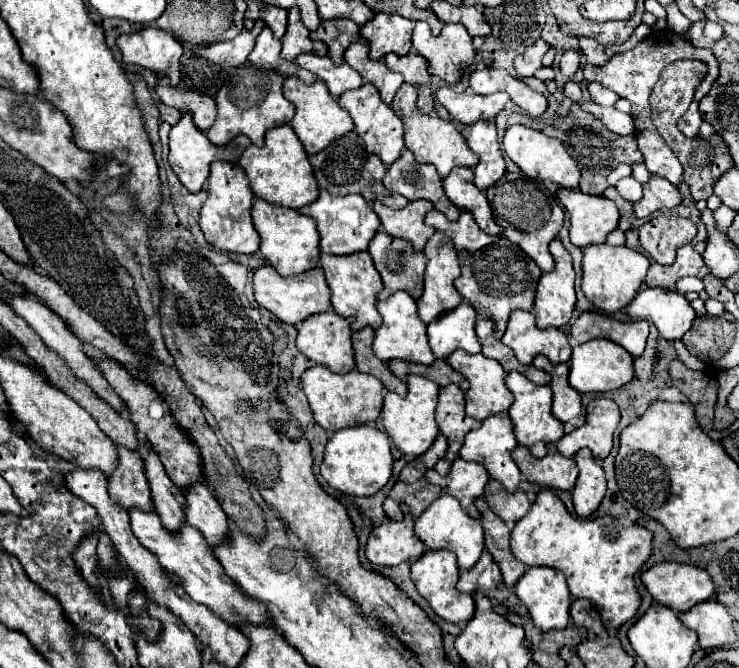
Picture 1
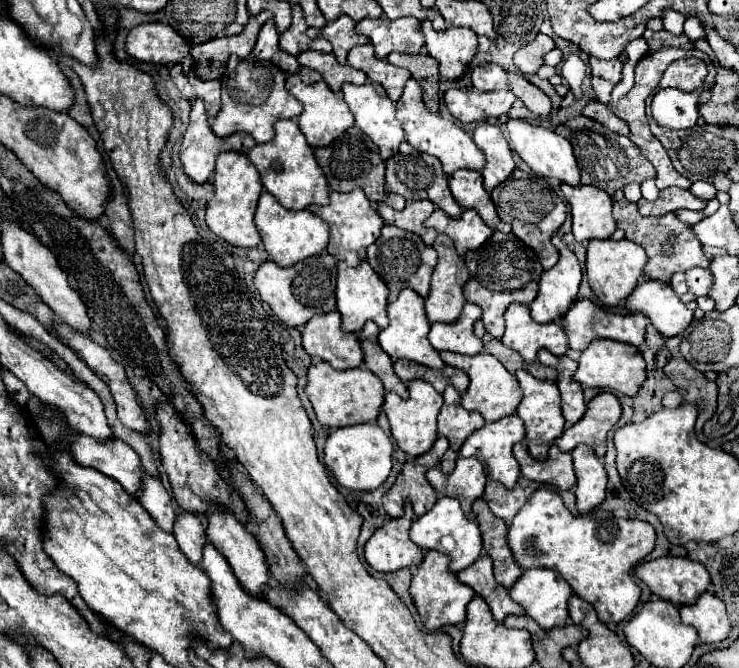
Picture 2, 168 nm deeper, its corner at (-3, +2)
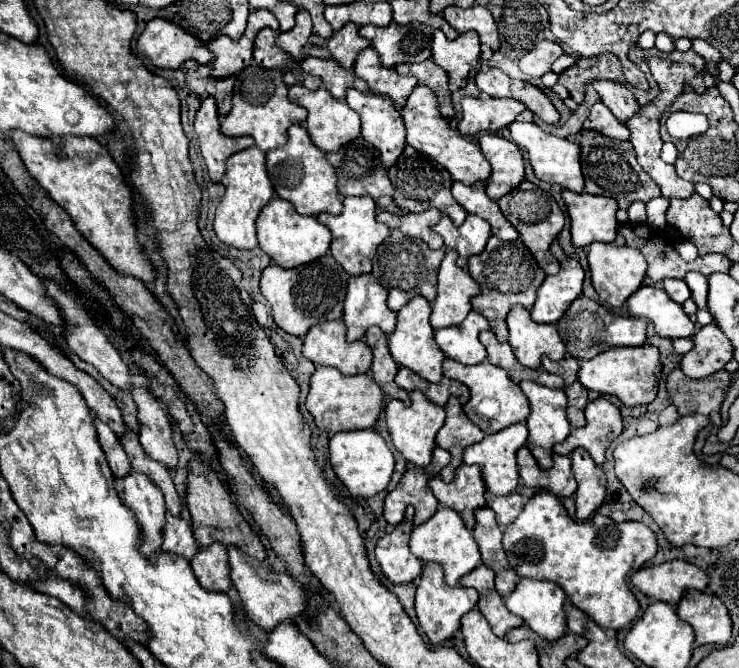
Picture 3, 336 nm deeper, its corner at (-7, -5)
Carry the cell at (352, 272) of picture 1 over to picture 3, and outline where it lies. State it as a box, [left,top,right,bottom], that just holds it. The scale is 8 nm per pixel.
[344,274,396,342]

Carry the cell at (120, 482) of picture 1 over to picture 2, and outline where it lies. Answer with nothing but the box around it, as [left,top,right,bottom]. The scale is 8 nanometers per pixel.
[138,475,178,533]

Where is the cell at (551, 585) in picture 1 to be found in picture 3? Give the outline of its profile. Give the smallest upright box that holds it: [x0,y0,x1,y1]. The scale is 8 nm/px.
[506,578,568,642]

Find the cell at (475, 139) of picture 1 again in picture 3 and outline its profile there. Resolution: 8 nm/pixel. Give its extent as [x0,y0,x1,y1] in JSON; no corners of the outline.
[480,134,524,200]

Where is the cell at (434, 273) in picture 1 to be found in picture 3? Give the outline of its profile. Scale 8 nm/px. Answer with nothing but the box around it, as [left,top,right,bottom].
[430,248,480,330]

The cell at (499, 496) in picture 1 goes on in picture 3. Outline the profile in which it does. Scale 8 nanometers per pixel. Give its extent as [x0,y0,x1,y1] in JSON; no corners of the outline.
[486,492,526,526]

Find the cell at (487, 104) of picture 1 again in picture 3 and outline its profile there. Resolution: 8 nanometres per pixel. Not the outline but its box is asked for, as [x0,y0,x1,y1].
[458,98,524,134]

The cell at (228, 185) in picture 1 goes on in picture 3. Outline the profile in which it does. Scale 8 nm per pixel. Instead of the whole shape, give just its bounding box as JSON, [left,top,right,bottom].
[214,146,274,250]

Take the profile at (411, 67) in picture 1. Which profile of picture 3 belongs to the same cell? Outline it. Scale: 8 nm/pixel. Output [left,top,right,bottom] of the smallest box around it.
[396,60,454,118]

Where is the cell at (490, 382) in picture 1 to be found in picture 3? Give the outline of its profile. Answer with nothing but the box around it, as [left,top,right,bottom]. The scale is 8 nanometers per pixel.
[444,358,530,434]

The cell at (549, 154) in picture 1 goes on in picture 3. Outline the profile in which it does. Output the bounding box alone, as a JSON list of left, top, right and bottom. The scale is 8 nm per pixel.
[510,122,584,192]

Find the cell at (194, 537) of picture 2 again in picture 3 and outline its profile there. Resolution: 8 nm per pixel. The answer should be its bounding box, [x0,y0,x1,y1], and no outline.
[190,542,230,592]

